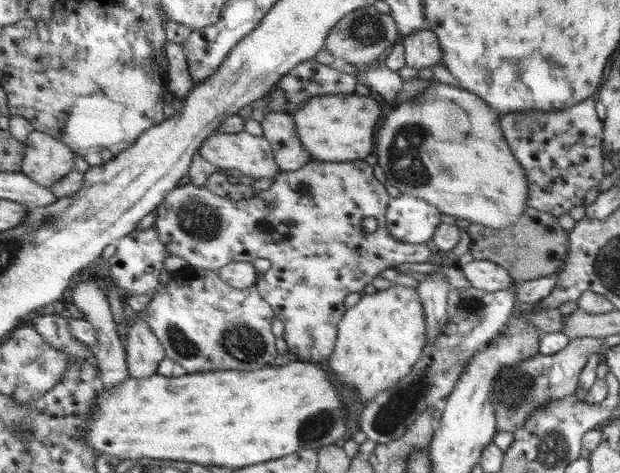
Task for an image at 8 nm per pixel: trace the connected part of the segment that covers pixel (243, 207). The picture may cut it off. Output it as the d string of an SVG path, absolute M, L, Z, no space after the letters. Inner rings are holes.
M314 159L301 170L295 172L280 172L269 189L261 191L253 198L242 198L241 200L225 198L225 196L219 196L219 194L211 192L205 185L198 187L190 182L186 185L175 187L167 195L166 200L155 210L156 219L153 225L159 230L160 238L165 243L168 253L171 256L183 258L188 266L193 268L219 271L223 266L231 262L243 261L252 263L256 258L267 258L267 260L271 260L271 268L269 268L267 272L262 273L256 283L258 286L257 292L262 294L263 298L267 299L267 303L273 308L273 312L275 312L275 318L283 323L284 334L282 338L288 346L288 352L298 355L303 358L305 362L326 365L327 360L334 354L335 346L338 342L337 327L347 312L347 306L345 306L345 302L343 302L345 296L351 294L351 292L358 293L361 292L361 290L363 291L363 288L365 288L367 284L371 284L383 270L389 269L392 264L399 265L402 262L427 262L427 258L431 256L431 252L425 243L411 245L397 242L394 238L390 237L390 233L387 230L386 219L388 201L389 196L387 196L385 184L381 184L381 182L375 178L373 165L370 166L364 160L359 159L347 162L325 162ZM371 216L377 220L377 229L372 233L367 233L363 231L363 220L365 220L365 218L371 218Z

